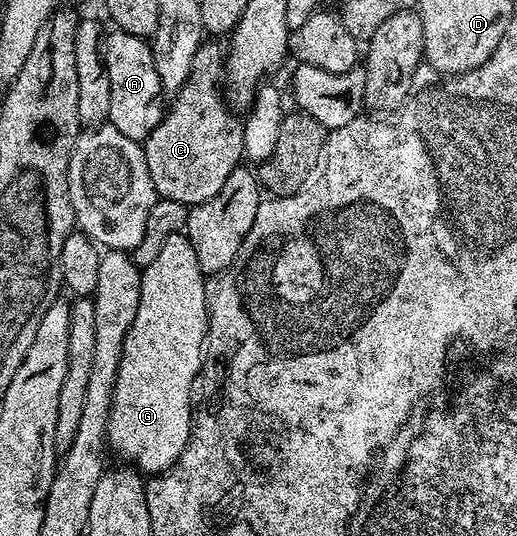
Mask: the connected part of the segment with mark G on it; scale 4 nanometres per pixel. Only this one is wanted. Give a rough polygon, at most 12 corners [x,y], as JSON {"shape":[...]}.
{"shape":[[183,232],[142,267],[107,444],[162,474],[191,438],[207,283]]}

